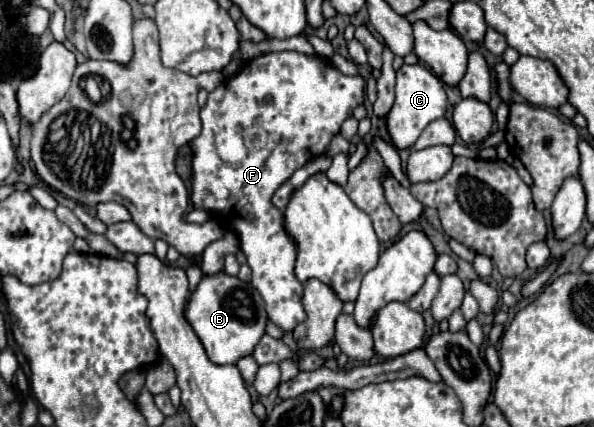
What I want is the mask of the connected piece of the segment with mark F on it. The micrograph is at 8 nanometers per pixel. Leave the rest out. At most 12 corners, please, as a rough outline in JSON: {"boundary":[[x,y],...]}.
{"boundary":[[266,53],[208,93],[194,209],[234,231],[282,331],[306,319],[272,195],[364,79]]}

